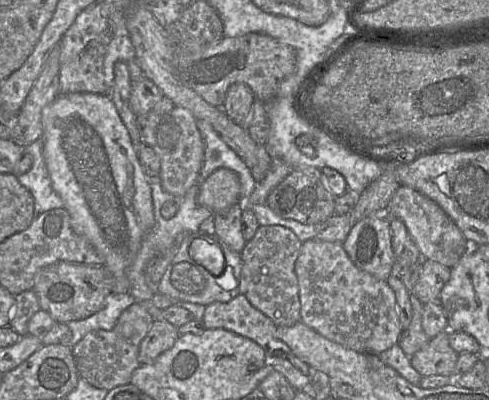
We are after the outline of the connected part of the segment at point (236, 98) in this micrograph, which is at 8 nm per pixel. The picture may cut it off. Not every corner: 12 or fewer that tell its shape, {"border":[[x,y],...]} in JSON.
{"border":[[234,83],[222,109],[236,124],[248,128],[254,93]]}

